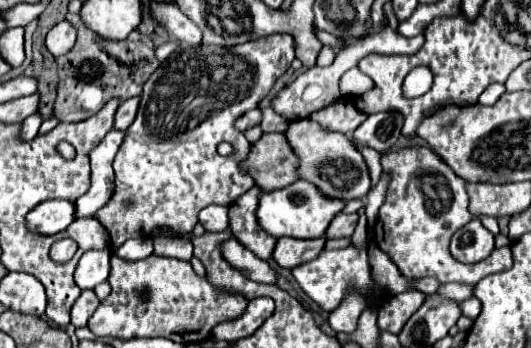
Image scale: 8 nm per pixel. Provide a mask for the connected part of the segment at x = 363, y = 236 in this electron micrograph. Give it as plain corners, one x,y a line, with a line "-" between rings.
362,207
357,213
359,219
351,240
357,248
362,248
366,244
367,239
367,217
365,215
365,207

